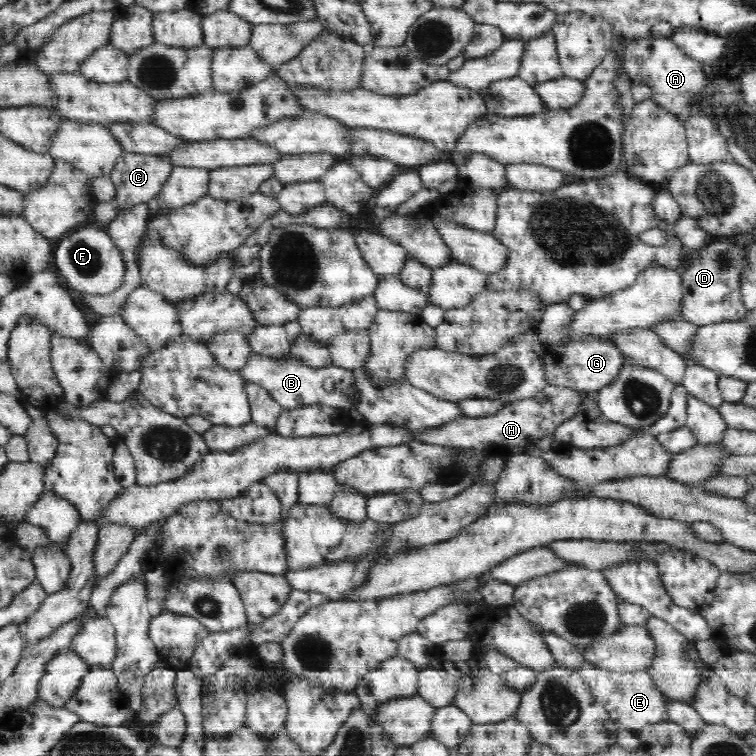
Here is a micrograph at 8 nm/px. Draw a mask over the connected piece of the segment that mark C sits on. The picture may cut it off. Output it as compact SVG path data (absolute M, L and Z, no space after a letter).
M123 152L109 175L121 212L156 197L173 167L164 155Z

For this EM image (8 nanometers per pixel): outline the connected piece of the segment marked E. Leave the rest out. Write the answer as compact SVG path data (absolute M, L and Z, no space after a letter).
M587 661L583 668L577 670L584 678L594 698L603 703L610 718L617 722L619 728L638 732L646 725L668 722L668 699L653 682L647 671L633 671L632 673L618 673L593 666Z

